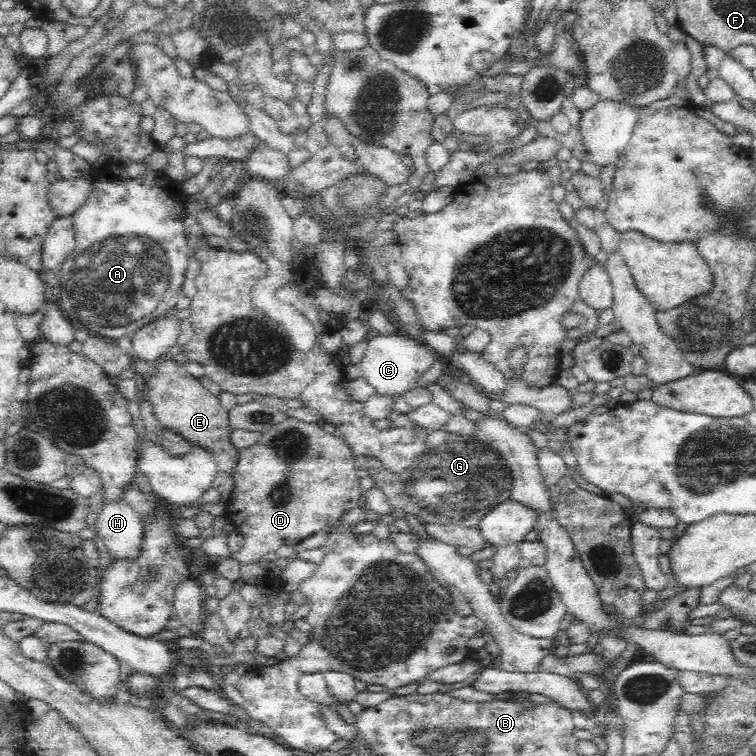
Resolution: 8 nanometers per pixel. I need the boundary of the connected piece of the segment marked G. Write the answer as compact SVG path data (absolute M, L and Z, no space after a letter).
M444 429L427 432L426 450L418 454L405 470L387 470L384 467L379 470L367 466L367 471L373 487L382 490L395 509L401 508L406 514L418 517L420 522L426 524L451 521L477 526L479 518L494 503L509 498L511 474L500 453L486 441L466 438Z

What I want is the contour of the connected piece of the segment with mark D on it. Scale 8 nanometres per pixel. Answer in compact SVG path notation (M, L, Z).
M286 416L282 422L272 424L269 430L264 431L256 444L240 452L240 462L234 470L233 500L226 506L226 514L235 530L244 537L241 548L232 554L240 563L244 582L255 582L266 573L262 561L269 551L276 551L284 544L296 546L306 535L330 521L340 519L342 514L356 507L362 495L360 478L356 476L358 468L354 465L355 456L341 438L324 432L321 427L321 423L308 424Z

